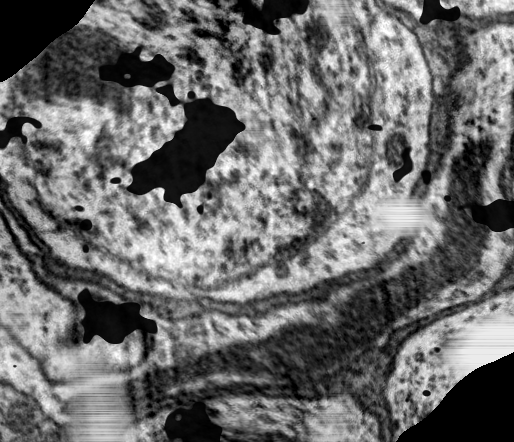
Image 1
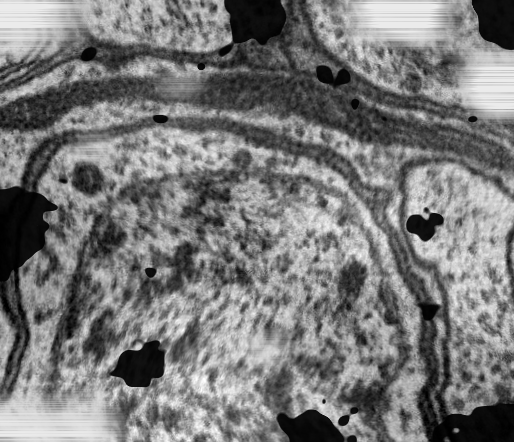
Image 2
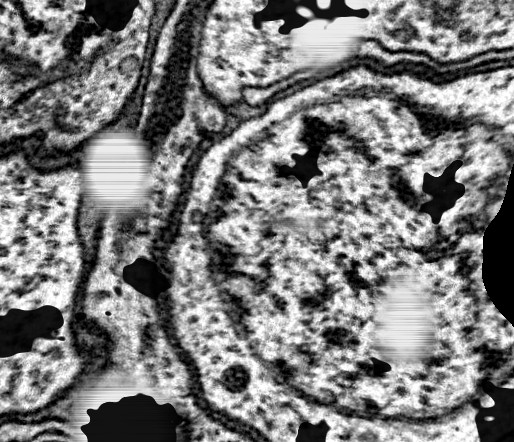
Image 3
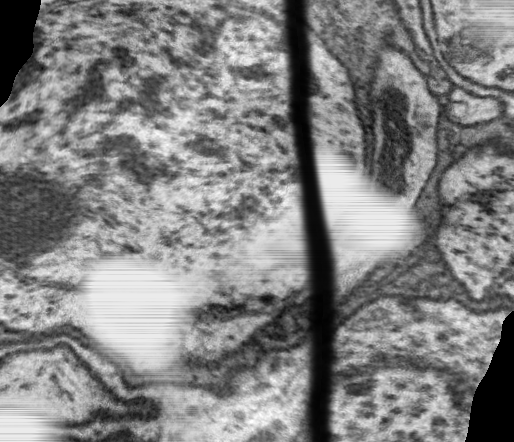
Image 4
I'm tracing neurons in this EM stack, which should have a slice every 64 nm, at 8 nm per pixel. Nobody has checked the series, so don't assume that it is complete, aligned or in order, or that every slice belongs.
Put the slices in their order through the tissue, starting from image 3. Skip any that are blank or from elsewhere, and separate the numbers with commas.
3, 2, 1, 4

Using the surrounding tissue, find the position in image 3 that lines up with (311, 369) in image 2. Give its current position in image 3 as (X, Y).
(404, 172)

